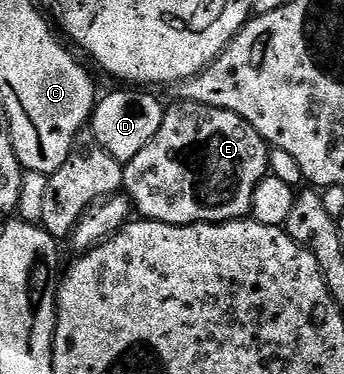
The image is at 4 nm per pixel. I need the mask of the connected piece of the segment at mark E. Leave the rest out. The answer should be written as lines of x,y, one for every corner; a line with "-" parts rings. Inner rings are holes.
180,100
175,103
172,105
169,103
165,107
162,126
158,126
158,134
154,134
154,138
150,138
150,142
146,142
145,148
135,158
130,158
128,164
124,165
123,191
131,200
133,209
143,219
162,222
163,224
225,224
227,220
245,219
252,211
252,199
254,198
254,190
258,188
258,182
262,182
262,178
269,175
270,172
269,144
262,138
262,134
258,134
258,130
254,130
254,126
250,126
250,122
246,122
246,118
242,118
230,110
206,106
205,104
195,104
189,100

